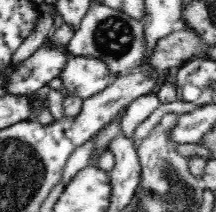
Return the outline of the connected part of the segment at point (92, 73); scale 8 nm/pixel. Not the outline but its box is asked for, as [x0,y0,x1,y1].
[59,56,117,99]

